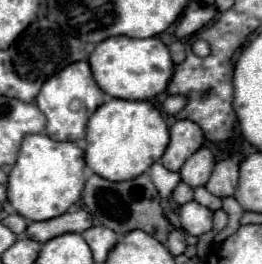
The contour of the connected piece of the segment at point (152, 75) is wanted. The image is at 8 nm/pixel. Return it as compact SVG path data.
M112 36L96 46L90 54L90 68L94 72L96 84L112 98L124 100L150 100L166 92L168 82L174 74L174 62L166 44L158 38L128 38Z

